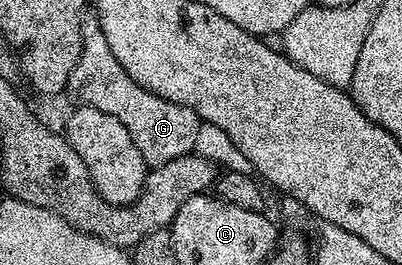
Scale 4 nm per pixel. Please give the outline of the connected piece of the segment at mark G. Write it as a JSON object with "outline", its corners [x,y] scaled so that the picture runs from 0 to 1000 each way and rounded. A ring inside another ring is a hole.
{"outline":[[[249,136],[214,140],[206,158],[201,219],[172,291],[169,351],[182,351],[199,396],[246,408],[246,423],[266,423],[266,438],[286,438],[306,483],[336,528],[336,558],[358,589],[373,630],[403,626],[425,604],[445,604],[445,589],[480,577],[485,498],[495,498],[500,449],[475,408],[455,408],[425,377],[405,377],[376,343],[358,340],[286,226],[281,200],[266,181],[266,151]]]}

